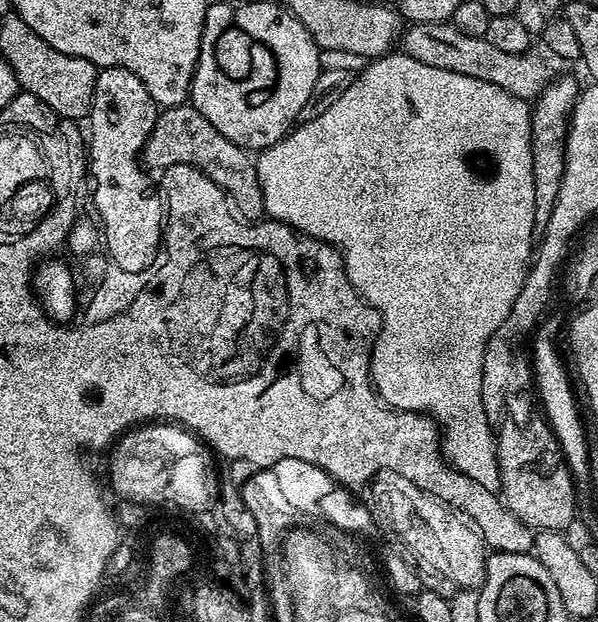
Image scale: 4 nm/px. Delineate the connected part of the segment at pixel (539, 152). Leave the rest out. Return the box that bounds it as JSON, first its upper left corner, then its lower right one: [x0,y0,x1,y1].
[529,75,580,238]

